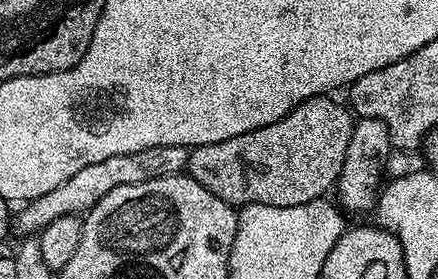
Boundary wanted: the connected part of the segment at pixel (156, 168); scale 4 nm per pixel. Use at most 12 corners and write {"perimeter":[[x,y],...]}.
{"perimeter":[[184,145],[112,155],[25,202],[16,229],[85,214],[108,191],[183,172]]}

